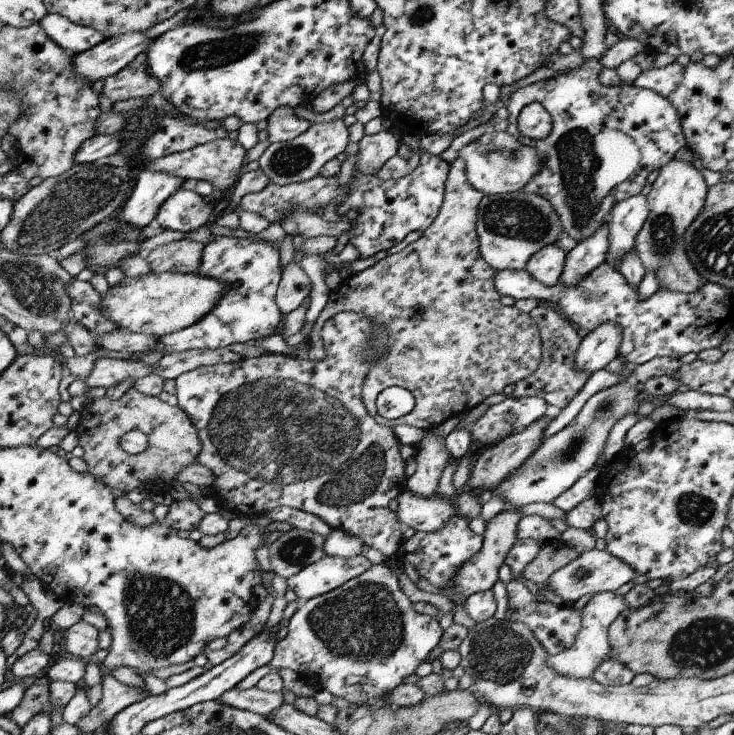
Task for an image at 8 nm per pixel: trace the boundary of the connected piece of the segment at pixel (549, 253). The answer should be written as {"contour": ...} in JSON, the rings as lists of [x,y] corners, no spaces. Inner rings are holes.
{"contour":[[[552,244],[545,245],[527,259],[524,269],[533,280],[550,287],[558,282],[564,262],[565,253],[562,250]]]}

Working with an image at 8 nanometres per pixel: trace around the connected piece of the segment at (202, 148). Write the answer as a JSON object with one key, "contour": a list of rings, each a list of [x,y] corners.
{"contour":[[[227,136],[224,139],[215,139],[181,153],[168,154],[146,161],[143,170],[170,174],[180,179],[207,180],[213,188],[223,191],[235,185],[241,176],[241,162],[243,162],[245,152],[246,150],[241,147],[237,139],[231,140]]]}

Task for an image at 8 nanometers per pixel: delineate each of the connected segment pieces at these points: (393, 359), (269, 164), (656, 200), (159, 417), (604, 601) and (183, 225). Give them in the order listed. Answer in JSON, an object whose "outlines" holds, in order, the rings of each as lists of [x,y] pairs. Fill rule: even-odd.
{"outlines":[[[[457,157],[448,165],[444,195],[437,216],[420,238],[401,251],[341,279],[337,287],[328,291],[325,306],[308,334],[305,358],[318,361],[324,355],[319,331],[328,318],[335,313],[353,311],[372,321],[376,335],[374,344],[384,347],[386,355],[368,368],[362,380],[360,395],[366,413],[379,420],[375,406],[376,396],[391,385],[408,390],[414,398],[413,408],[405,416],[395,420],[380,420],[385,426],[409,425],[422,431],[432,430],[445,419],[465,413],[487,396],[501,392],[507,384],[526,379],[540,365],[541,341],[538,326],[527,313],[514,306],[506,307],[499,303],[500,294],[492,281],[494,270],[480,257],[475,225],[478,204],[483,195],[467,182],[464,160]]],[[[341,118],[330,123],[316,123],[291,140],[270,143],[257,159],[258,168],[268,178],[269,183],[281,186],[302,183],[315,177],[329,159],[344,152],[347,143],[347,127],[343,125]]],[[[673,158],[658,168],[658,176],[646,195],[648,215],[635,235],[632,250],[643,265],[644,272],[656,274],[659,289],[691,294],[707,282],[699,276],[687,258],[683,244],[683,235],[702,209],[707,189],[703,176],[691,163]]],[[[132,387],[116,399],[103,395],[103,397],[89,401],[81,407],[79,416],[74,431],[78,438],[78,444],[83,449],[81,458],[85,461],[86,471],[100,479],[109,488],[113,488],[113,490],[121,490],[124,493],[133,490],[133,488],[145,490],[147,476],[161,476],[161,474],[173,476],[177,471],[192,463],[200,449],[197,430],[180,407],[167,405],[167,403],[159,400],[158,397],[143,394]],[[133,429],[145,434],[148,442],[145,450],[136,455],[125,452],[119,446],[121,436]]],[[[619,591],[593,593],[580,612],[581,628],[576,634],[573,644],[564,652],[547,656],[546,663],[550,666],[550,669],[576,679],[590,678],[592,670],[595,670],[595,667],[609,655],[610,646],[607,640],[607,629],[610,622],[613,622],[627,608],[627,603],[622,594],[619,594]]],[[[179,188],[159,206],[155,222],[163,230],[187,233],[209,223],[212,209],[193,191]]]]}

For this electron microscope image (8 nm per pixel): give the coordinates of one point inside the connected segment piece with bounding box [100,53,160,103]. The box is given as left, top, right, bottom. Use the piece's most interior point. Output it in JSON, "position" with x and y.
{"position":[135,80]}

